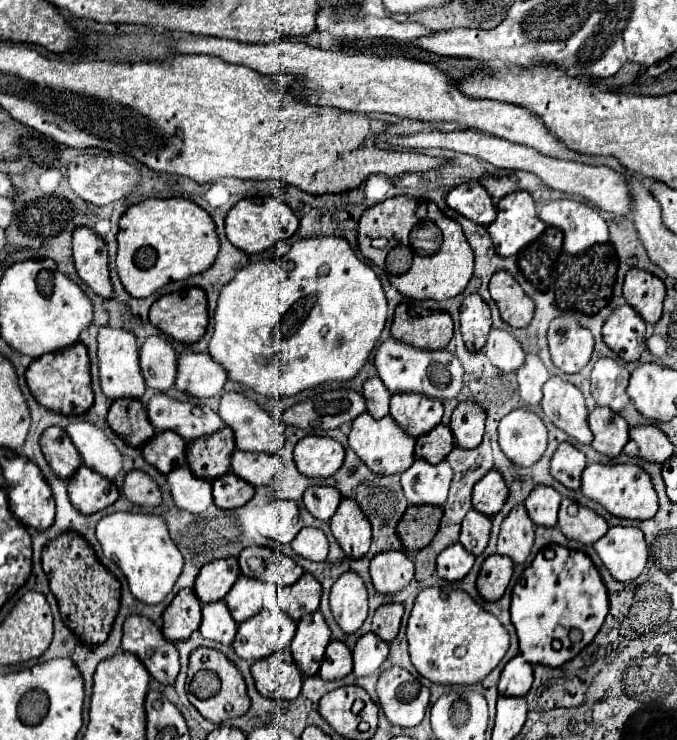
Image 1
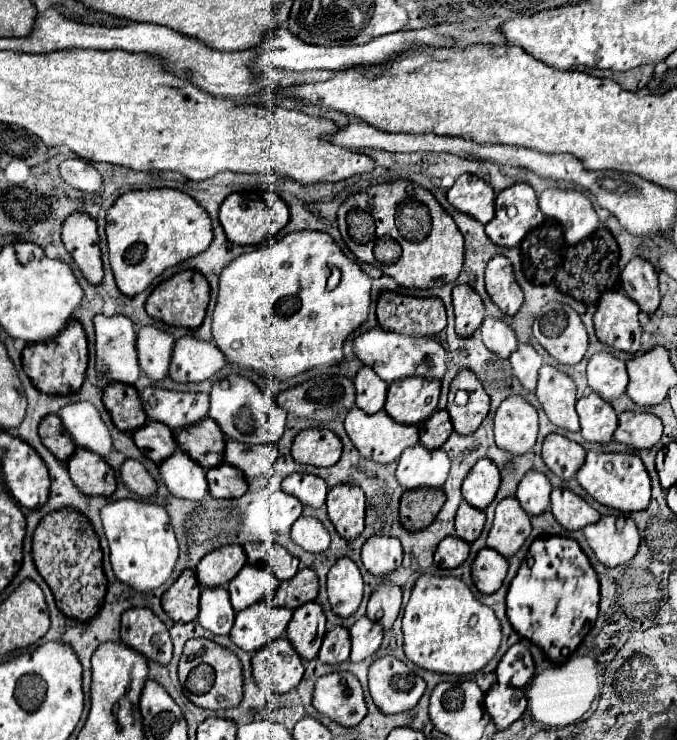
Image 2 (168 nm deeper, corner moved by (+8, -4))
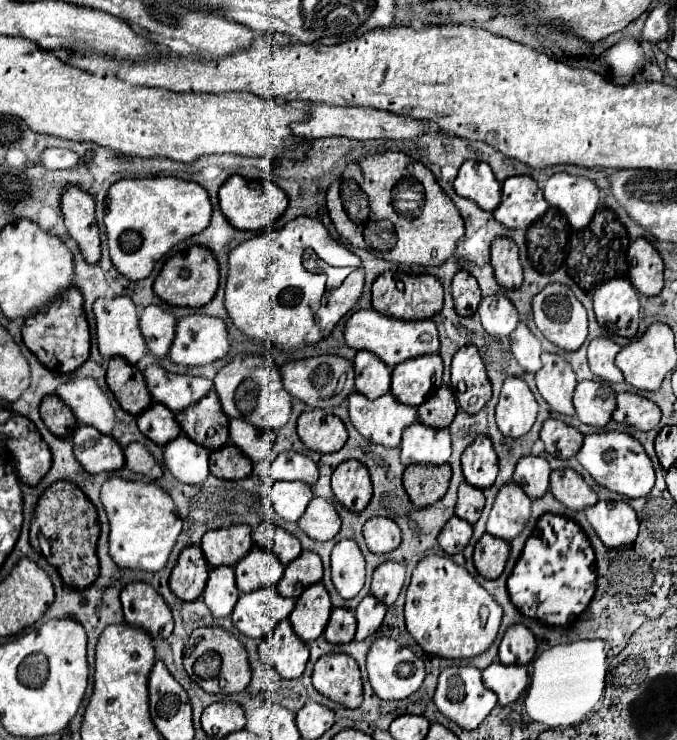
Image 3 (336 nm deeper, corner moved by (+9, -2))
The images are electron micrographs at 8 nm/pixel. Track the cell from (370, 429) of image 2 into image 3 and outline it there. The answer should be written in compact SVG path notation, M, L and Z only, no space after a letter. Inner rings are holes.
M354 392L348 398L348 412L350 422L364 438L386 448L400 446L404 428L408 428L418 418L416 408L400 404L392 394L368 400Z

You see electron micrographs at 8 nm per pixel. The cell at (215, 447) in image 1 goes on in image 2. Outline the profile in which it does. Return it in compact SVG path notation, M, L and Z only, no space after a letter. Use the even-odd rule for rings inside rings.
M205 416L197 424L175 430L175 440L183 452L193 456L201 466L215 468L225 462L225 434L219 424Z

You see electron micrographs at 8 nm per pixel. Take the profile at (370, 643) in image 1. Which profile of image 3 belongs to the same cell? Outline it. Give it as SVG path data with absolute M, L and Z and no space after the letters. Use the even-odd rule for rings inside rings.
M366 596L360 606L356 608L356 622L358 622L358 628L356 628L356 642L362 642L366 640L368 636L372 636L380 626L382 626L382 620L384 620L384 614L386 614L386 606L382 602L378 602L374 596Z

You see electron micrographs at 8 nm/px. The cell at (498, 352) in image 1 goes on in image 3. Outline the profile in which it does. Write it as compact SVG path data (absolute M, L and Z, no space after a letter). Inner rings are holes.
M506 294L482 298L478 306L478 316L484 330L494 338L506 338L518 326L518 312Z

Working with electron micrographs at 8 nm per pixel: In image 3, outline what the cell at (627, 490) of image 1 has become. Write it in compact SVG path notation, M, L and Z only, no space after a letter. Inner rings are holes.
M606 432L606 434L590 434L584 438L582 450L576 454L576 460L584 466L584 470L604 488L610 492L624 494L628 498L642 498L654 486L654 468L650 458L646 456L642 444L620 432Z

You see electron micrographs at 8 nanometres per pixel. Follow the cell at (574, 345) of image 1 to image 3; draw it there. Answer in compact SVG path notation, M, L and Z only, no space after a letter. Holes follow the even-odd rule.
M550 284L546 286L540 294L534 296L532 300L532 310L534 310L534 322L538 326L538 330L558 348L566 350L566 352L576 352L586 336L588 336L588 318L586 318L586 310L584 306L574 298L572 290L568 286L562 284Z

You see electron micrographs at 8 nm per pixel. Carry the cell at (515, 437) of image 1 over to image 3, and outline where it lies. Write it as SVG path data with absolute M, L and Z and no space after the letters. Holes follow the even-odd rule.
M506 378L496 406L496 424L508 438L524 436L536 422L538 402L522 378Z

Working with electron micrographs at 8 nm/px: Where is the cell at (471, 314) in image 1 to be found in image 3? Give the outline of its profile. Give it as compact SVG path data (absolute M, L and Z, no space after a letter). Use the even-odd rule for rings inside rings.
M460 270L452 280L452 296L454 296L456 312L460 316L474 316L478 310L478 304L482 300L476 278L464 270Z

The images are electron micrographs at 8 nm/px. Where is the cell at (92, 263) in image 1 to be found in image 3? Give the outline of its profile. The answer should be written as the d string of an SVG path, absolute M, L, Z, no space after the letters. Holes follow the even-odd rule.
M68 186L60 200L64 224L68 234L80 246L80 252L88 264L100 262L100 238L94 216L94 198L82 192L78 186Z

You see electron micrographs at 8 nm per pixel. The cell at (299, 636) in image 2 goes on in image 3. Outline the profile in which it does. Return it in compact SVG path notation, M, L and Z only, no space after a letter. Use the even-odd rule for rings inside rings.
M318 582L308 586L308 590L304 590L304 594L296 600L296 606L288 620L300 640L312 642L312 638L322 636L330 612L332 612L330 596L322 582Z

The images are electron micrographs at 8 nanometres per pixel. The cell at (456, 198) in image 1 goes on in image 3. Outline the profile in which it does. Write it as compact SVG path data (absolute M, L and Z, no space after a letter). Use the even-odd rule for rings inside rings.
M464 162L454 180L454 190L488 212L494 212L500 202L500 184L486 162Z

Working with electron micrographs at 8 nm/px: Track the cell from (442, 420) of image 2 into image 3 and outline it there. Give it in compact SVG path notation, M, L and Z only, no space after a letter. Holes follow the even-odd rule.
M438 388L436 394L428 402L424 402L424 406L418 408L418 420L424 422L426 426L448 428L456 412L458 412L458 404L452 388Z

